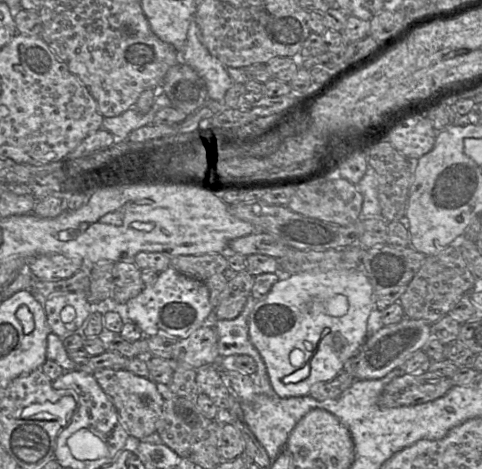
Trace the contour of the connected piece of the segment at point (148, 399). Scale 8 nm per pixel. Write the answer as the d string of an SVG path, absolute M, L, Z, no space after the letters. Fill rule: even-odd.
M100 369L94 374L98 384L114 404L119 418L127 433L143 441L156 432L156 422L159 419L164 399L162 388L148 377L138 376L126 369Z

